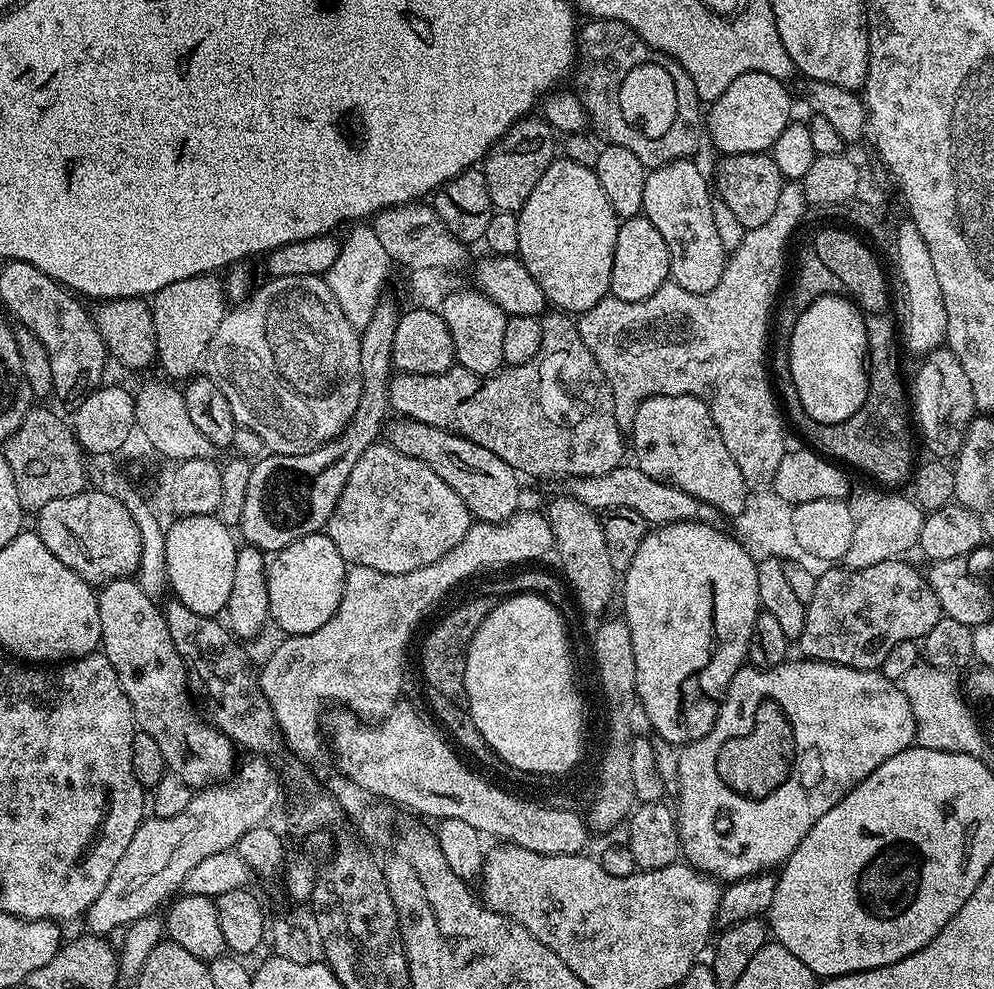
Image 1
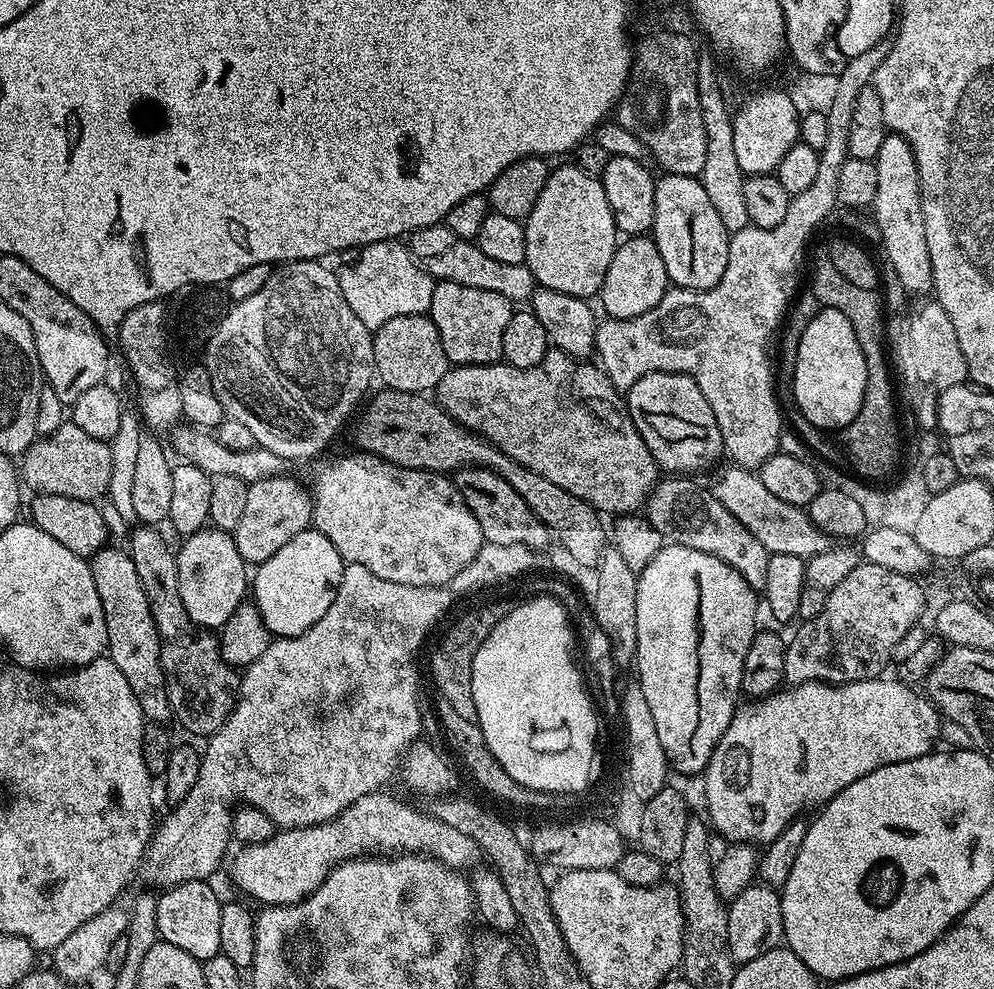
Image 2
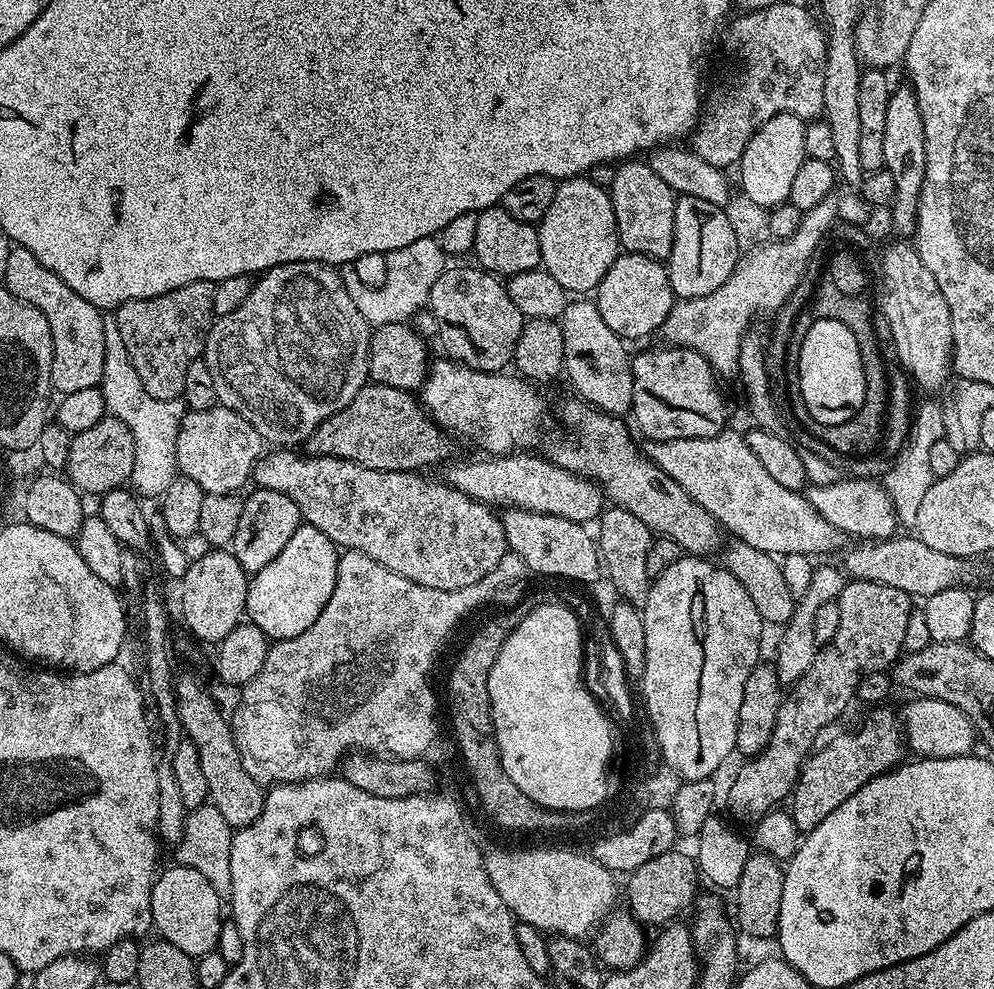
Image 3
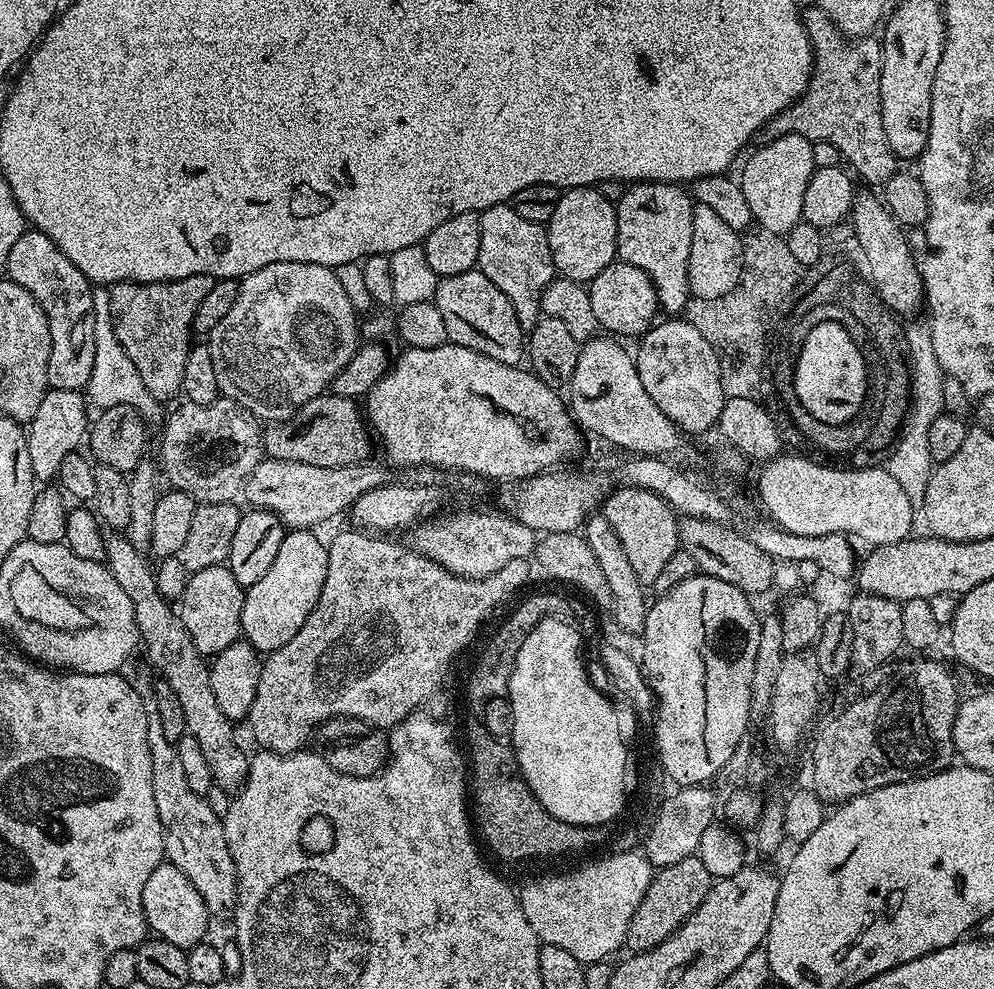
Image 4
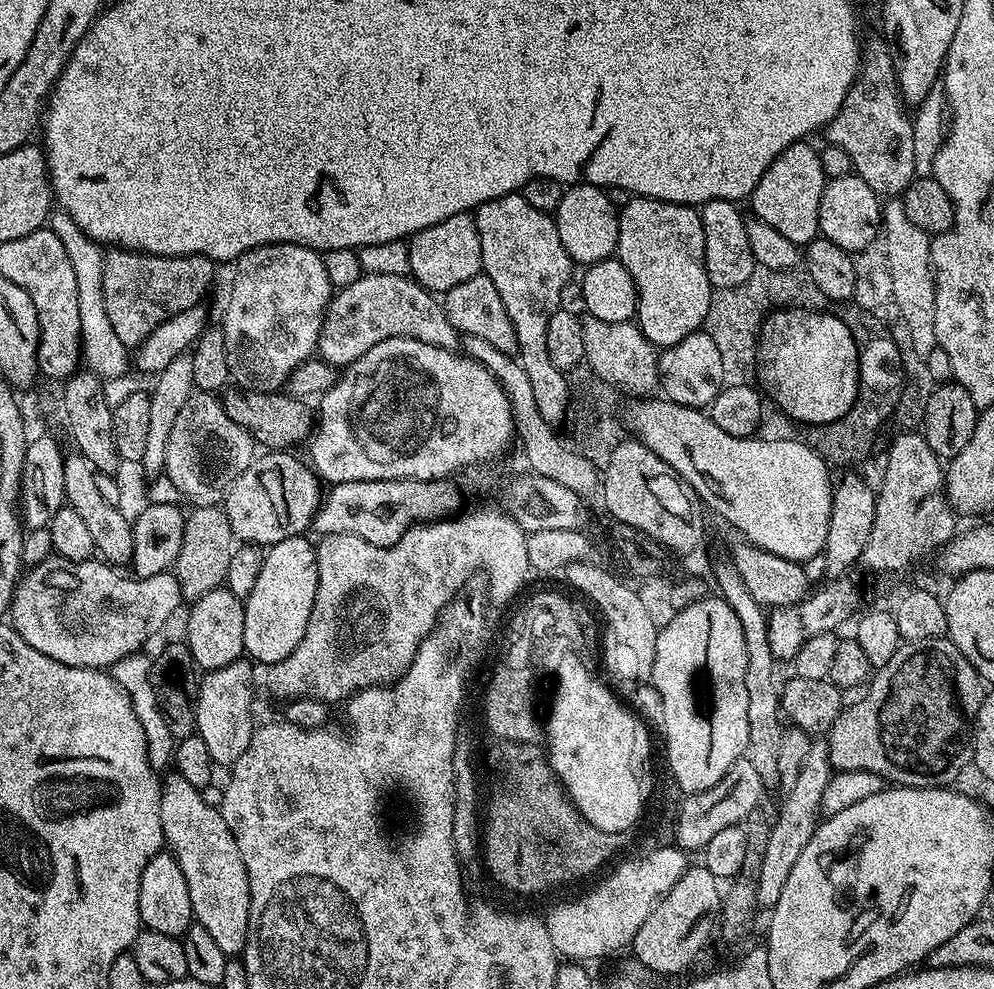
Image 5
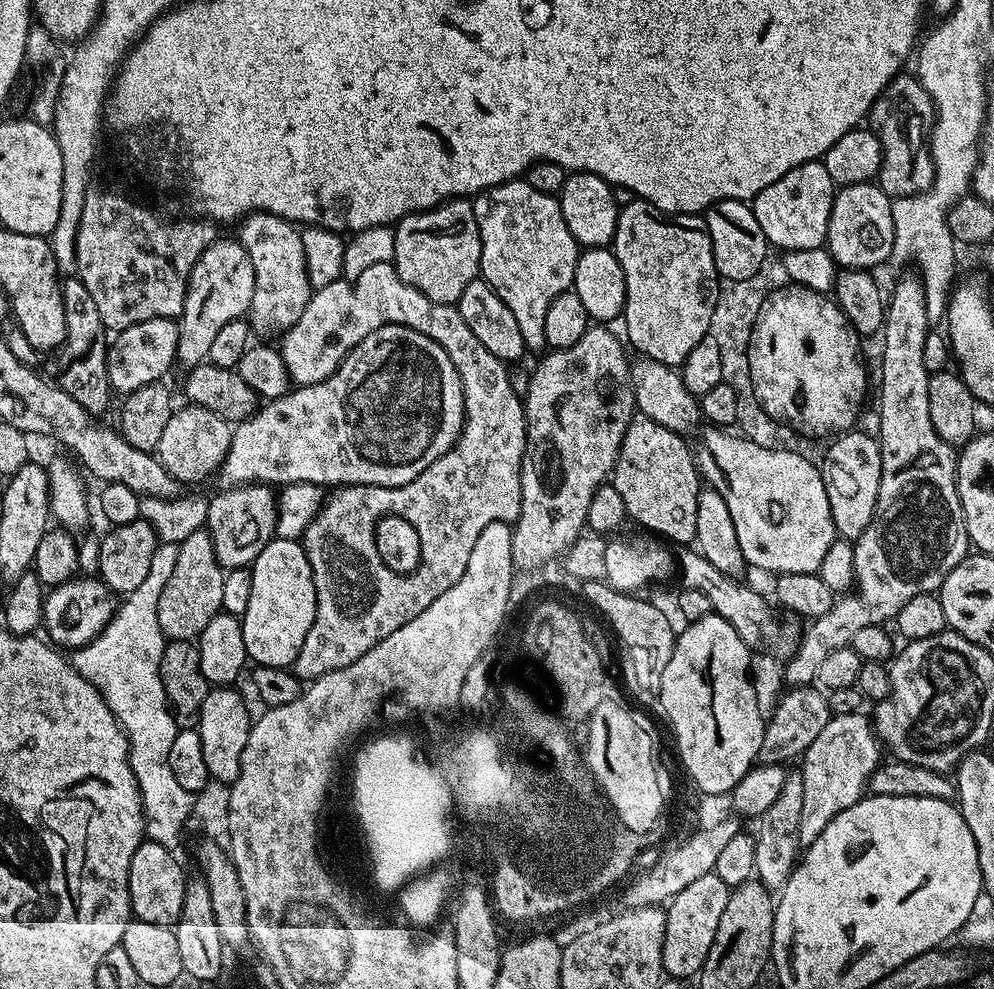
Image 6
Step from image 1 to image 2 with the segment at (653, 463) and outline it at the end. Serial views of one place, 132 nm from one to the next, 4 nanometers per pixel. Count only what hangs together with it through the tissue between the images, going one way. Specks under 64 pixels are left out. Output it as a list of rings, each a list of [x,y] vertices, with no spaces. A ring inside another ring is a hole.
[[[655,372],[646,374],[630,386],[626,394],[628,413],[642,434],[642,442],[656,459],[657,469],[668,474],[700,474],[724,452],[722,430],[718,430],[718,418],[706,402],[706,394],[698,390],[698,382],[686,374]]]

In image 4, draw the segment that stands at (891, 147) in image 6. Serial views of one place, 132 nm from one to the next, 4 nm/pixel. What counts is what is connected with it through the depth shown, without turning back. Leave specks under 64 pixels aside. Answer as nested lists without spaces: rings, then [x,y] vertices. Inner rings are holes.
[[[815,4],[805,7],[802,12],[804,29],[812,43],[812,81],[800,97],[800,108],[789,106],[788,116],[776,118],[772,128],[761,128],[758,136],[761,141],[772,140],[772,132],[782,132],[805,136],[813,142],[829,139],[828,108],[836,108],[833,141],[840,152],[843,163],[857,177],[861,176],[868,184],[882,186],[898,171],[898,161],[886,142],[886,129],[882,126],[882,98],[880,97],[880,75],[884,61],[884,49],[875,35],[849,38],[828,14]]]

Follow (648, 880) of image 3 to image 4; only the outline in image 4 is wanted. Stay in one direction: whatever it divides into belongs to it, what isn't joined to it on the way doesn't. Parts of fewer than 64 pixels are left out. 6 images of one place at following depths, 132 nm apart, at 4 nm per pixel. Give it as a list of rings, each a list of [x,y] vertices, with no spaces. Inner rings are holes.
[[[698,855],[682,858],[682,862],[674,862],[674,866],[659,869],[653,875],[650,886],[638,902],[638,910],[634,910],[634,918],[630,918],[630,926],[626,930],[624,943],[629,953],[645,952],[670,938],[678,926],[702,906],[706,894],[712,889],[714,879],[709,874]]]

